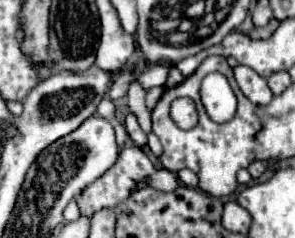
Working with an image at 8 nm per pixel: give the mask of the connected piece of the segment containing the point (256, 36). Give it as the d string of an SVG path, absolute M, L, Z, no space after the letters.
M271 18L267 26L253 28L253 30L249 32L249 38L253 38L253 40L265 40L265 38L269 38L269 36L275 32L275 28L277 28L277 26L279 26L279 22L277 22L275 18Z

